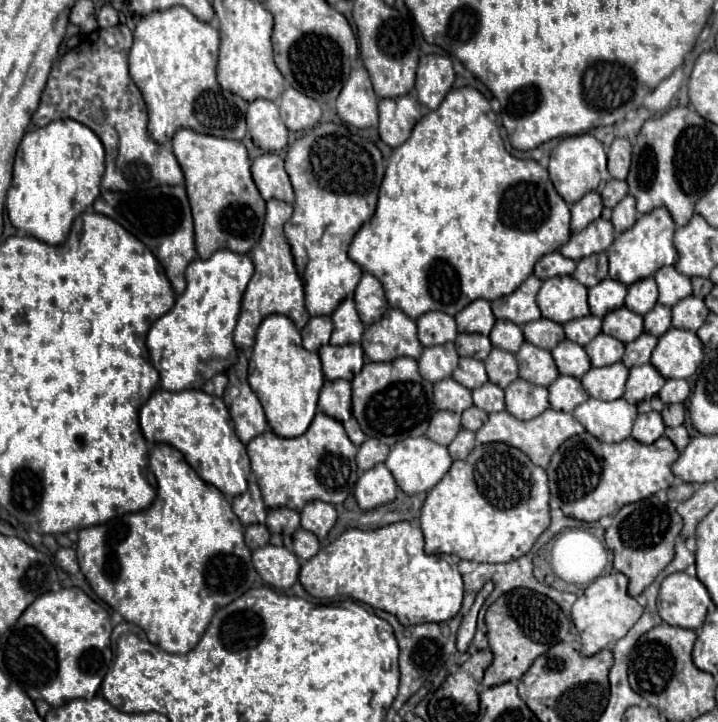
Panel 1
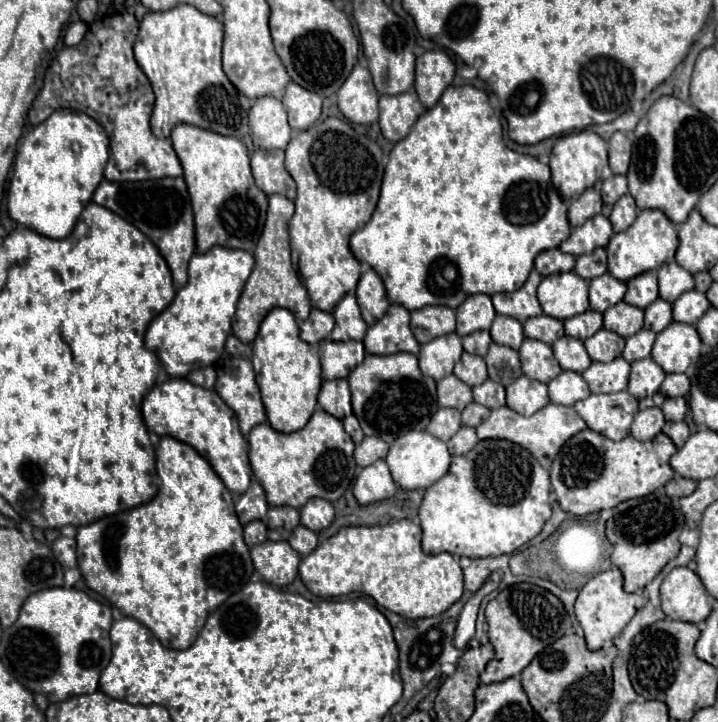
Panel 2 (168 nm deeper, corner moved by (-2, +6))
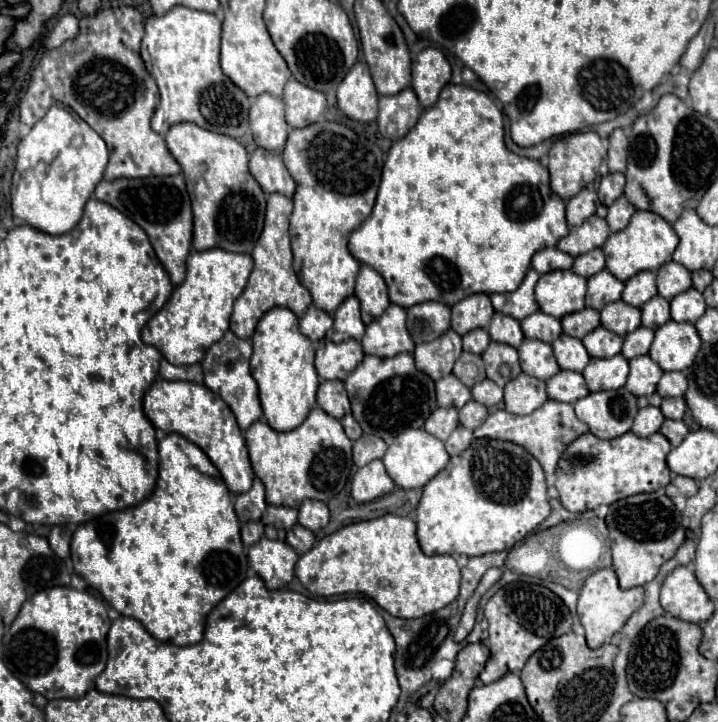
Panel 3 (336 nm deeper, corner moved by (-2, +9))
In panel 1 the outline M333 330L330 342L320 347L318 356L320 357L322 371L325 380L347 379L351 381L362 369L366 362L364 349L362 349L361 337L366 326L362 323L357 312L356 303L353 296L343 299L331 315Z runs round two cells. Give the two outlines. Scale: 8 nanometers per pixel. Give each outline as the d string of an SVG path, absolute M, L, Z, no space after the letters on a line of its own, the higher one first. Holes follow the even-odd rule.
M353 296L343 299L331 315L333 330L329 344L361 343L366 326L357 312Z
M361 343L327 344L317 351L325 380L347 379L351 381L366 362Z

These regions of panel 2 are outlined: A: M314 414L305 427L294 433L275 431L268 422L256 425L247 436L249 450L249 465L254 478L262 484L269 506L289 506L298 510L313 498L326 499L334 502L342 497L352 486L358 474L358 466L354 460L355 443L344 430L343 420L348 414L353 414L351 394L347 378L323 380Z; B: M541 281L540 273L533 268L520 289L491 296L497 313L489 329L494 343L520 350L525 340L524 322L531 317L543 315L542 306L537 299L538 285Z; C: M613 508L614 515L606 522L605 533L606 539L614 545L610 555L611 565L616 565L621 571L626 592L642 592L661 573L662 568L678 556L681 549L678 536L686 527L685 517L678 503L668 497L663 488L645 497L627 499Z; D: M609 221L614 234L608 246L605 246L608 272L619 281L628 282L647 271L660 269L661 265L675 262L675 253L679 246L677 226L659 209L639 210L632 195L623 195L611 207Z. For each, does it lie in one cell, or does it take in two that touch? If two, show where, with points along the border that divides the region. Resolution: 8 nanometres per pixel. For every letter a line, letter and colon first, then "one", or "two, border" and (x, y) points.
A: two, border (318, 407), (330, 413), (342, 420)
B: two, border (497, 314), (513, 316), (522, 324)
C: one
D: two, border (639, 210), (634, 220), (626, 228), (614, 233)

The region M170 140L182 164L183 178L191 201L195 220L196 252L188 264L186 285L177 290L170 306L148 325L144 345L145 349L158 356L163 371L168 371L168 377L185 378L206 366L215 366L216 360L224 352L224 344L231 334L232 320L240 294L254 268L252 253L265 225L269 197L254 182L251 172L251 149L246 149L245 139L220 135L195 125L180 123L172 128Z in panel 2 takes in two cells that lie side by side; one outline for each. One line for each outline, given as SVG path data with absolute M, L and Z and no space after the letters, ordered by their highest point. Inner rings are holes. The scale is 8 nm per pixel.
M180 123L172 128L170 140L182 164L183 178L191 201L195 220L196 252L207 253L212 247L222 246L253 253L265 225L269 197L254 182L251 149L246 149L245 139L220 135L195 125Z
M222 246L212 247L207 253L195 252L192 255L188 264L186 285L177 290L170 306L152 320L144 337L145 349L158 356L163 371L165 372L165 369L168 371L166 374L168 377L185 378L189 374L196 374L197 370L206 366L215 366L216 360L224 352L226 338L231 334L236 306L254 264L251 252Z

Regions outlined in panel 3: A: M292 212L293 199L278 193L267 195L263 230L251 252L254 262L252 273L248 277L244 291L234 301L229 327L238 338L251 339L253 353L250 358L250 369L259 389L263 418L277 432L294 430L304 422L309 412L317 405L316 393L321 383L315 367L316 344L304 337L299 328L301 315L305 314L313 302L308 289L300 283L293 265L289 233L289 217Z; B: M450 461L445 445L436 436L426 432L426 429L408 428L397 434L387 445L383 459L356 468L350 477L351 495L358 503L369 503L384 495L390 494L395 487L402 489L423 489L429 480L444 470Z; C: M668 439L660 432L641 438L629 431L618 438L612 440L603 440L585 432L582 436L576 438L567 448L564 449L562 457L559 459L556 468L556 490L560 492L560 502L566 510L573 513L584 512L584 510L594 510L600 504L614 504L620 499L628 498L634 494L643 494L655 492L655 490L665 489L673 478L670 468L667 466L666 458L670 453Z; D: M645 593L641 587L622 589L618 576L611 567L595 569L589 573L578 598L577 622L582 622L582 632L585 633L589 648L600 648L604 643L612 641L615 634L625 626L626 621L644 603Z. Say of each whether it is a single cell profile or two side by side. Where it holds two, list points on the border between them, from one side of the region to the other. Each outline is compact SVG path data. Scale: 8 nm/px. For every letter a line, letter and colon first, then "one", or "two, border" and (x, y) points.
A: two, border (299, 318), (287, 307), (272, 307), (258, 320), (250, 336), (251, 338)
B: two, border (382, 459), (383, 466), (395, 486)
C: one
D: one

